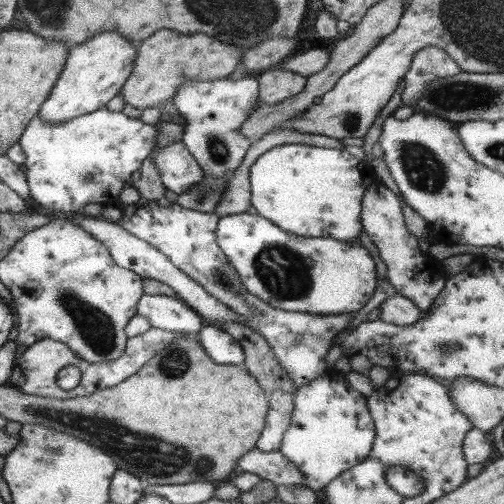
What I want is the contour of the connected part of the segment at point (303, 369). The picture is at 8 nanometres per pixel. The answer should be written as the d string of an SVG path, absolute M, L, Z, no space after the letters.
M166 197L156 200L141 198L134 204L122 204L122 209L122 216L118 220L120 226L162 252L178 270L190 276L196 284L202 285L220 304L242 316L246 326L259 332L269 342L296 390L330 371L324 363L324 358L334 344L333 338L352 322L354 312L338 316L320 316L282 311L250 294L218 246L216 231L220 216L216 212L190 210L177 202L170 202Z

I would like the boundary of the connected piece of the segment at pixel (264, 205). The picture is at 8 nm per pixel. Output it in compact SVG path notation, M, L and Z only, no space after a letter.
M308 144L274 146L253 162L250 179L251 203L257 214L282 230L360 243L362 199L365 187L376 178L369 165L345 149Z

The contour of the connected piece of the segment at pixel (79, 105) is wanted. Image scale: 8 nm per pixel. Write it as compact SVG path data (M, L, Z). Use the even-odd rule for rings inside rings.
M100 32L98 36L86 40L82 44L76 44L69 50L64 68L54 83L54 88L50 91L48 98L42 103L39 110L39 117L46 122L52 124L60 124L67 120L72 120L83 114L90 114L102 107L106 106L109 100L112 100L119 94L120 89L124 86L126 79L132 72L135 56L137 55L138 46L130 44L128 40L124 40L120 34L116 32Z

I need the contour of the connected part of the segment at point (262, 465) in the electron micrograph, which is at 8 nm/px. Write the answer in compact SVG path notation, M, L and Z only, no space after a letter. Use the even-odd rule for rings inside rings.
M254 447L237 462L237 472L251 472L267 478L276 486L285 484L305 484L305 476L299 468L280 451L264 452Z

